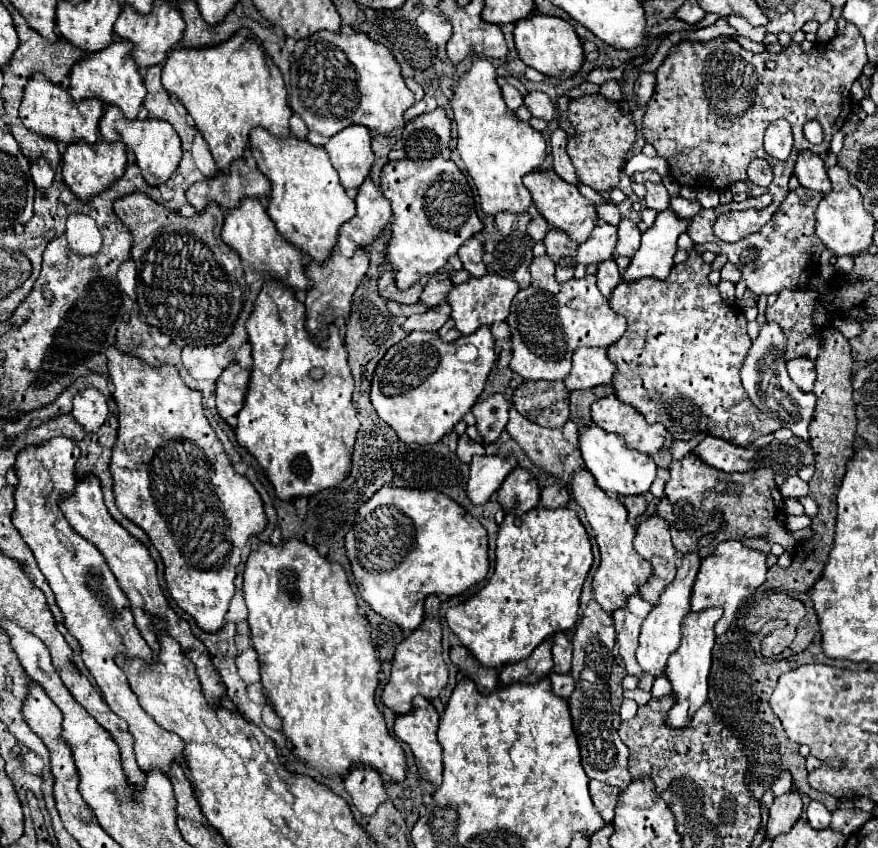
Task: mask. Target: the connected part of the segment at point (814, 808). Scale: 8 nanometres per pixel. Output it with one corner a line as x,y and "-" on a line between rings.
812,800
806,808
806,814
808,814
808,822
812,828
816,830
824,830
824,828
830,828
830,818
832,814
826,810
826,806
822,802
816,802

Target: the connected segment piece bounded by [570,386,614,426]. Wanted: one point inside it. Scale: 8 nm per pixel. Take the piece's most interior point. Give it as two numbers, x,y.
580,400

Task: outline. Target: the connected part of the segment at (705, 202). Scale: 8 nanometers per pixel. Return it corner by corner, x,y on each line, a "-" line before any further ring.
711,188
700,189
697,192
697,199
703,208
715,208
720,204
718,191

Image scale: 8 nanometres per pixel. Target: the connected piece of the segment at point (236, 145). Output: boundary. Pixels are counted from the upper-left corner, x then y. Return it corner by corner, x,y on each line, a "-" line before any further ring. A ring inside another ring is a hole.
242,28
226,42
214,46
176,46
168,52
162,64
162,86
168,90
168,94
182,100
184,108
190,112
198,130
206,138
216,166
224,172
228,172
232,160
242,158
242,150
246,148
248,134
254,126
266,126
266,130
280,138
290,134
288,120
292,110
288,106
282,74
272,74
264,56
264,48
256,42
256,38
250,36
248,30

